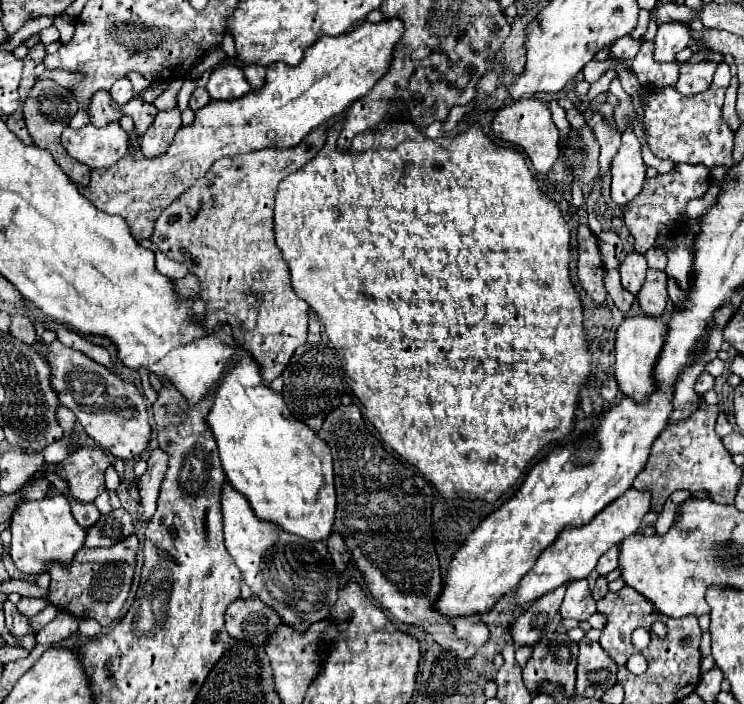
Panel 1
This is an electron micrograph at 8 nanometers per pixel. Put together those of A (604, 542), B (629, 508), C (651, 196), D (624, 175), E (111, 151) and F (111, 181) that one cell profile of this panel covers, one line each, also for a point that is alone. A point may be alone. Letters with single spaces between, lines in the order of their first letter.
A B
C
D
E
F

